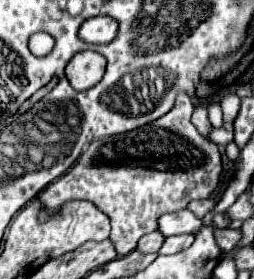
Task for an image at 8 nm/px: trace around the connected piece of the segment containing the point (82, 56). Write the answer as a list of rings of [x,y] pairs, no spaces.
[[[80,51],[66,65],[66,77],[76,91],[94,87],[104,75],[106,59],[96,51]]]

